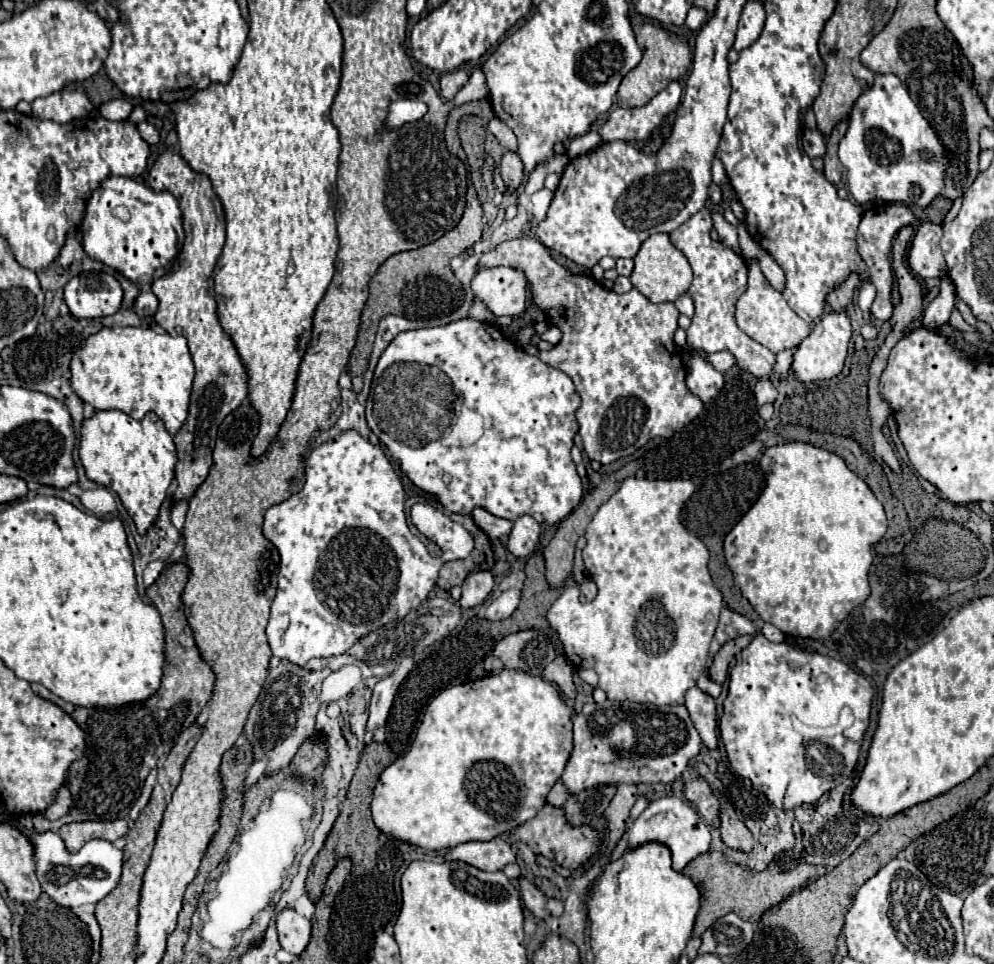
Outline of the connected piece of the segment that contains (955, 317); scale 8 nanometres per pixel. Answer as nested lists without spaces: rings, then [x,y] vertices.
[[[957,309],[953,310],[948,323],[950,323],[952,327],[956,327],[956,329],[964,331],[964,333],[974,333],[974,331],[976,331],[976,327],[968,325],[968,323],[964,321],[961,313]]]

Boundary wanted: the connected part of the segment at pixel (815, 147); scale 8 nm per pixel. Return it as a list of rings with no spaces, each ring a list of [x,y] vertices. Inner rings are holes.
[[[808,127],[802,133],[802,147],[810,157],[822,157],[824,151],[826,151],[824,137],[820,135],[820,131],[818,129],[808,129]]]

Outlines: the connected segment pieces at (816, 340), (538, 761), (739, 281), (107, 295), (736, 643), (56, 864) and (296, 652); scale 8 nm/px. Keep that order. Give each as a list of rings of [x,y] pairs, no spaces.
[[[846,311],[824,313],[822,319],[814,325],[812,333],[798,345],[798,351],[792,361],[792,369],[796,373],[796,379],[800,383],[810,383],[810,381],[836,377],[844,367],[850,337],[852,337],[852,323],[850,323],[850,317]]]
[[[504,669],[502,673],[492,673],[492,675],[478,679],[478,685],[456,685],[456,687],[444,689],[428,705],[410,751],[404,753],[402,757],[398,757],[394,763],[390,763],[380,773],[380,779],[374,789],[374,799],[372,799],[374,825],[392,837],[398,837],[402,841],[408,841],[412,845],[418,845],[418,847],[430,849],[430,851],[438,851],[444,847],[452,849],[452,847],[456,847],[460,843],[468,843],[468,841],[490,841],[494,837],[500,837],[506,831],[512,831],[516,825],[522,825],[524,821],[534,817],[534,813],[538,809],[544,807],[546,795],[550,793],[554,783],[562,777],[564,767],[566,767],[566,763],[572,755],[572,747],[574,747],[574,743],[572,743],[572,715],[574,715],[574,707],[562,697],[562,693],[558,691],[556,685],[548,683],[542,677],[532,677],[524,671]]]
[[[700,209],[696,215],[692,215],[692,219],[688,219],[688,223],[682,223],[676,231],[670,233],[672,241],[688,257],[690,267],[694,271],[694,281],[688,289],[688,295],[692,297],[692,301],[696,305],[696,313],[692,317],[692,325],[686,331],[688,333],[688,347],[692,351],[704,351],[706,355],[728,349],[736,357],[736,363],[744,371],[750,371],[756,377],[760,377],[760,381],[754,387],[754,395],[756,395],[758,405],[774,403],[778,397],[778,391],[768,381],[768,373],[774,367],[776,355],[770,349],[766,349],[764,345],[750,339],[746,333],[742,333],[734,321],[736,299],[746,291],[748,265],[746,265],[744,257],[738,255],[736,251],[732,251],[728,245],[724,245],[720,241],[712,241],[710,227],[712,227],[710,211]]]
[[[90,271],[66,283],[64,301],[74,317],[106,317],[120,309],[122,287],[112,275]]]
[[[742,635],[742,637],[736,637],[734,641],[728,641],[720,651],[718,655],[714,657],[714,663],[710,667],[710,679],[714,679],[716,683],[724,683],[728,679],[728,665],[730,665],[730,659],[740,653],[750,641],[752,641],[754,635]]]
[[[22,815],[20,825],[24,825],[32,833],[34,843],[34,861],[36,861],[36,877],[42,885],[42,891],[62,907],[78,907],[86,903],[98,903],[104,899],[118,883],[122,871],[122,851],[108,841],[92,839],[80,851],[70,853],[62,841],[62,837],[54,831],[38,833],[32,827],[32,815]]]
[[[342,431],[336,439],[326,441],[308,453],[306,483],[302,491],[270,507],[264,515],[264,537],[280,553],[278,591],[272,601],[266,629],[274,657],[304,667],[314,657],[322,659],[346,653],[358,639],[376,627],[400,621],[414,611],[434,589],[438,571],[446,561],[470,555],[472,537],[460,523],[454,523],[454,545],[450,543],[450,547],[442,549],[444,553],[440,557],[430,557],[424,543],[408,529],[404,501],[402,483],[386,459],[382,445],[370,443],[358,431]]]

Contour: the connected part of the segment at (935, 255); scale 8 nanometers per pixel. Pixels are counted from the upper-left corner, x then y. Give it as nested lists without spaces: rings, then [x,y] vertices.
[[[918,223],[918,231],[912,239],[912,247],[907,251],[907,262],[916,277],[928,279],[943,277],[946,272],[946,263],[940,241],[942,227],[934,223]]]

